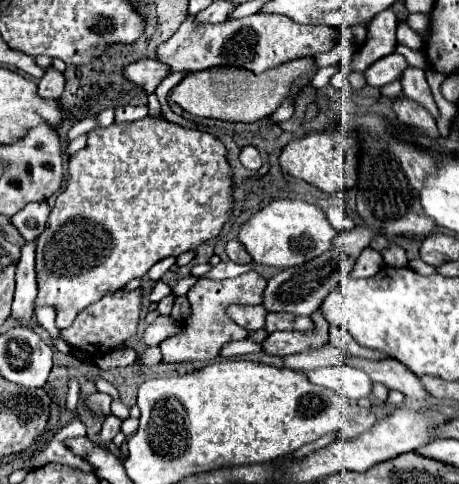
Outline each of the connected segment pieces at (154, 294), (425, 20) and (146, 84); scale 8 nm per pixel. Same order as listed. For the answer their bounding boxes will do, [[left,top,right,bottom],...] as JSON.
[[149,280,171,303],[408,14,430,36],[124,60,170,95]]

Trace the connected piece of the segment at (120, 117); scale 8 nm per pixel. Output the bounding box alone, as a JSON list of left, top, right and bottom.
[115,106,148,122]

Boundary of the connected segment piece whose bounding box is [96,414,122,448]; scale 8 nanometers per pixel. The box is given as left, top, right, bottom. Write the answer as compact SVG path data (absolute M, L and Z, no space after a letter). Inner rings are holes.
M114 414L106 416L106 420L104 420L104 424L102 424L100 432L98 432L100 442L96 442L96 444L104 444L104 448L106 448L106 444L108 444L108 442L112 442L112 440L114 440L114 436L120 432L120 424L122 424L122 420L120 420L120 418L116 418Z

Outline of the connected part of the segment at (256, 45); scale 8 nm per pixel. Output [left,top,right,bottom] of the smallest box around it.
[158,12,344,74]

